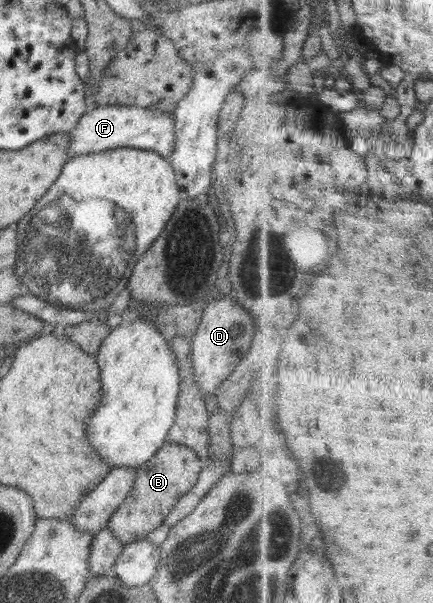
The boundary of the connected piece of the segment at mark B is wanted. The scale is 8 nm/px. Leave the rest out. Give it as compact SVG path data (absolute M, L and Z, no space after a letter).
M166 441L148 462L136 469L129 496L109 519L109 533L124 544L145 540L147 535L163 525L171 509L195 486L204 464L190 447Z

